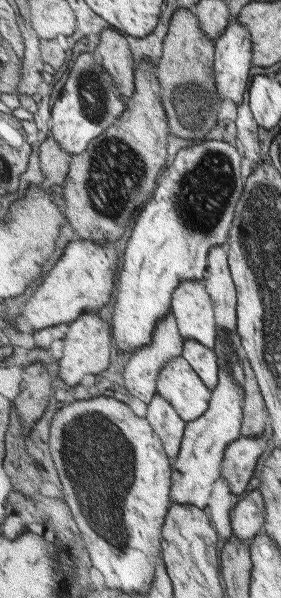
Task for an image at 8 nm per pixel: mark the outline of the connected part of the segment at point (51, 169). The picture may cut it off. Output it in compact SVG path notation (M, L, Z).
M50 135L42 140L39 155L41 155L41 171L45 175L46 184L65 185L74 155L67 153Z

